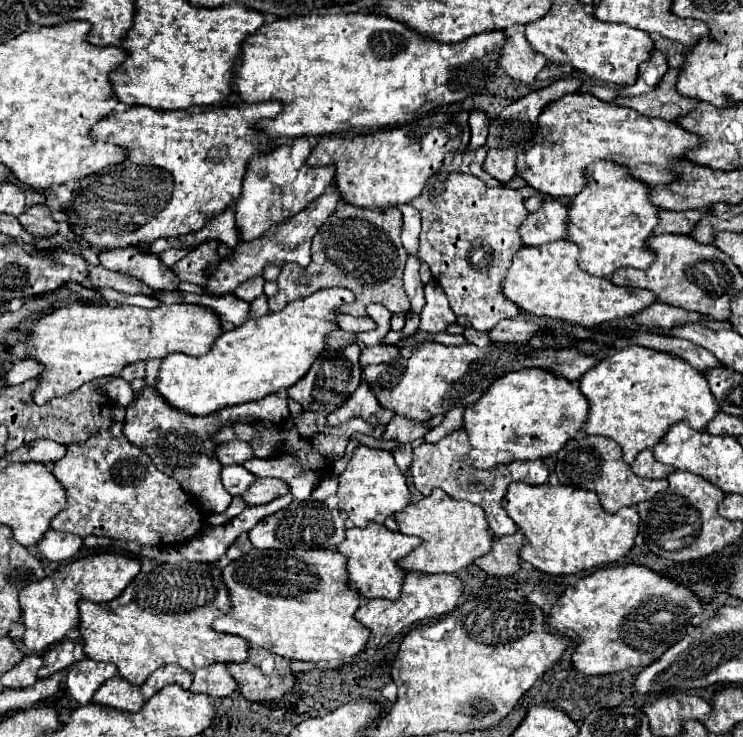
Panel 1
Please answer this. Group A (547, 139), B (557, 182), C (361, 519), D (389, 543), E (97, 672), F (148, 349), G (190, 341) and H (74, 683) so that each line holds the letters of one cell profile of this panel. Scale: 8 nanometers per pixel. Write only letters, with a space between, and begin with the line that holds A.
A B
C
D
E H
F G

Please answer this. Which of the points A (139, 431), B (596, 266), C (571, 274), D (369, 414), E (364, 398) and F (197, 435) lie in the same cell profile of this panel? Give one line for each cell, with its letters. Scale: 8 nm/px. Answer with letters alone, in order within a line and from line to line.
A F
B
C
D E

